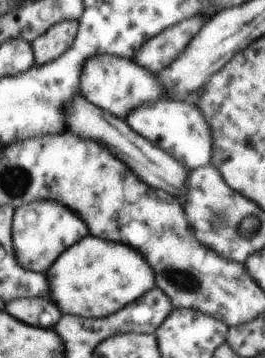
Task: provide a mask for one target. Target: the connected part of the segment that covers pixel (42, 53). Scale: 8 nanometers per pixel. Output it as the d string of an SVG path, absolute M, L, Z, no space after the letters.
M64 20L54 24L43 36L32 42L37 64L51 63L71 48L78 31L78 20Z

